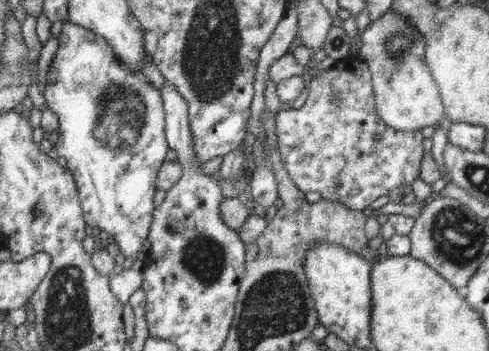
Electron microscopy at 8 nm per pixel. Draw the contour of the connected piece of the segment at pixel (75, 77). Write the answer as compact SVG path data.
M65 20L57 38L59 46L46 74L46 89L43 90L47 107L58 116L60 123L54 148L60 157L66 159L75 178L86 224L112 234L120 254L125 258L135 258L148 238L156 208L153 200L158 190L157 172L170 149L165 136L162 94L151 86L142 72L130 70L114 54L107 40L91 30Z

